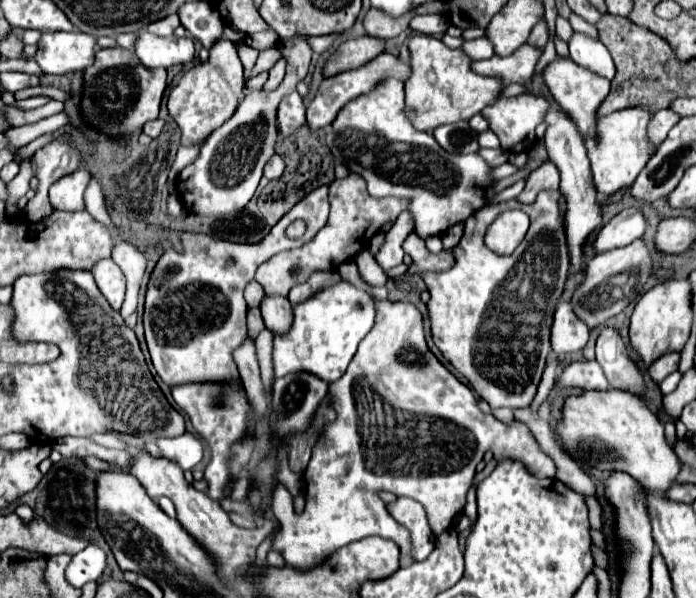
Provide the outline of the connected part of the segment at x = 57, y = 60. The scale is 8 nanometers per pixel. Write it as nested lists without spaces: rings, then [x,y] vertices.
[[[73,31],[73,33],[43,33],[39,41],[39,51],[35,61],[41,65],[43,73],[65,75],[87,69],[95,61],[99,45],[93,35]]]

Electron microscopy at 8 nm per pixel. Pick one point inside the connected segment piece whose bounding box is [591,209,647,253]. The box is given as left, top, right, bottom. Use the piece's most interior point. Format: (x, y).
(627, 226)

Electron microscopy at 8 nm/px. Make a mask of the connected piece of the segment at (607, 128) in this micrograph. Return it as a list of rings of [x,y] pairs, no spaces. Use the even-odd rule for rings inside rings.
[[[623,109],[617,113],[611,113],[607,117],[599,117],[593,135],[585,135],[585,147],[591,163],[593,173],[593,185],[597,193],[611,195],[619,191],[621,187],[627,187],[635,181],[635,177],[641,173],[641,169],[647,165],[651,155],[655,153],[655,147],[649,143],[645,131],[647,123],[651,119],[651,113],[645,109]]]

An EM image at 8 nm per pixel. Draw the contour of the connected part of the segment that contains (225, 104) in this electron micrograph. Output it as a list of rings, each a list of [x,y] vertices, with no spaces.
[[[219,39],[209,49],[209,61],[187,71],[169,95],[167,109],[181,127],[181,145],[197,143],[205,139],[211,131],[221,127],[237,109],[239,97],[243,95],[243,85],[243,65],[239,61],[235,45],[227,39]]]

